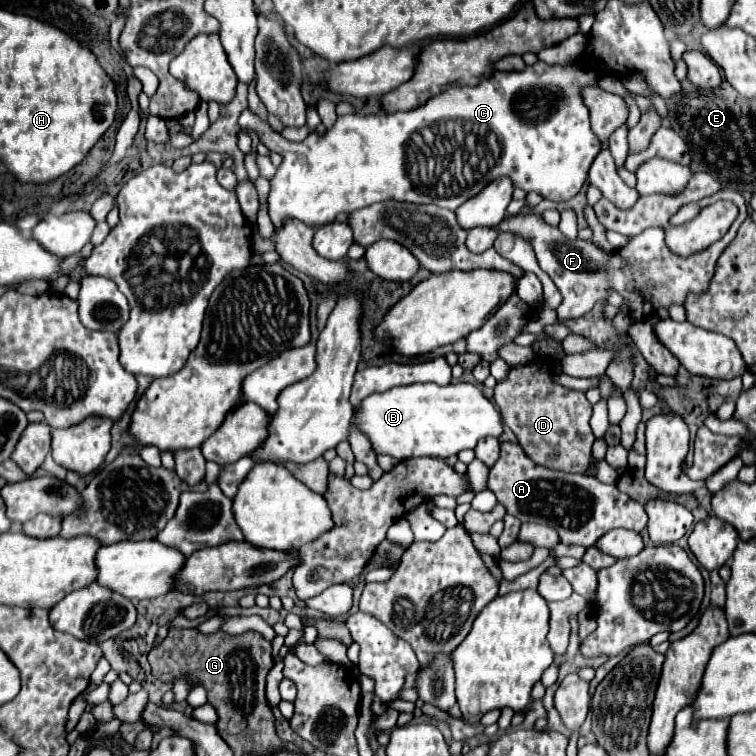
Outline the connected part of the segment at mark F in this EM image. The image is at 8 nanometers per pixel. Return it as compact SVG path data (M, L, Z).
M720 190L718 194L702 198L700 202L682 206L670 218L672 226L686 224L692 218L696 218L704 206L708 206L716 200L734 200L734 204L740 210L738 218L734 220L734 224L730 226L730 230L726 232L724 238L720 238L706 250L690 254L686 258L674 254L666 246L666 240L664 240L666 232L662 228L648 228L642 234L630 238L626 246L616 248L616 250L604 250L586 240L566 240L558 228L548 226L546 222L542 222L540 216L534 216L534 214L526 214L526 216L518 214L518 216L506 218L504 222L500 222L496 226L496 230L520 234L532 242L540 268L552 278L552 282L556 284L556 288L562 294L562 304L556 310L558 324L584 316L586 312L590 312L594 308L594 304L598 300L606 300L610 290L618 292L622 298L628 300L630 320L632 320L632 324L636 324L636 322L642 322L648 316L652 316L658 308L670 308L672 304L684 306L684 300L688 294L704 294L710 288L710 278L714 276L714 268L716 268L718 258L722 256L722 250L726 250L726 246L730 246L734 234L738 232L740 224L748 216L744 196L738 190Z

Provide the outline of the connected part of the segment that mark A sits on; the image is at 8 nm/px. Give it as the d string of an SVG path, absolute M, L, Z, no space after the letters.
M516 442L502 444L500 458L490 468L488 490L492 490L498 498L498 502L506 506L508 514L520 518L522 522L536 522L536 524L546 524L546 526L554 528L558 532L562 544L580 544L580 546L588 548L588 546L594 546L598 542L598 538L602 538L602 534L606 534L612 528L630 528L630 530L640 532L648 522L644 506L634 502L626 494L622 494L614 484L598 482L596 478L586 476L586 474L570 474L570 472L558 472L558 470L554 472L550 468L538 466L532 458L528 458L524 454L522 446L518 446Z

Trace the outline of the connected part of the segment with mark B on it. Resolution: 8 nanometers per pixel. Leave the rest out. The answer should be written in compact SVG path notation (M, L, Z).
M458 382L448 386L438 384L410 384L410 386L398 386L390 388L386 392L370 394L366 396L358 408L354 408L352 426L366 434L366 438L372 444L374 454L388 454L396 460L406 458L422 458L422 456L434 456L434 458L448 458L452 454L458 454L464 448L474 448L480 438L486 436L500 436L502 424L500 424L500 412L492 406L488 398L484 398L482 390L478 386Z

